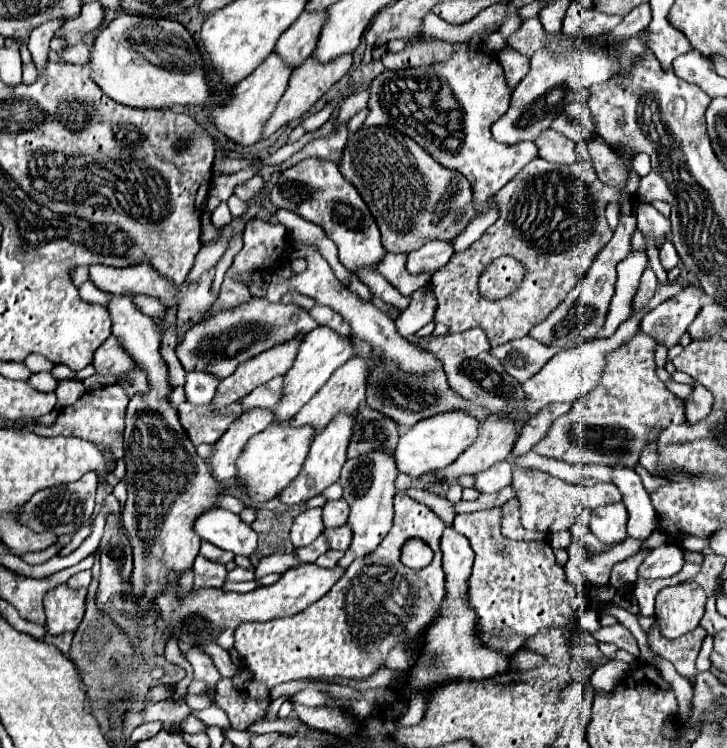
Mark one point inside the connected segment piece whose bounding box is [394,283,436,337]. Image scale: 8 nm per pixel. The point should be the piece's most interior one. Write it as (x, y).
(421, 311)

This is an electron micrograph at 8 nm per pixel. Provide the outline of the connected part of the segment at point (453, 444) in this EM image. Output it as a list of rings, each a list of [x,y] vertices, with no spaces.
[[[450,411],[422,419],[420,423],[416,423],[414,427],[410,427],[406,433],[400,435],[400,441],[394,451],[396,469],[400,473],[410,475],[412,479],[418,479],[428,471],[440,471],[448,467],[478,437],[478,425],[480,421],[462,411]]]

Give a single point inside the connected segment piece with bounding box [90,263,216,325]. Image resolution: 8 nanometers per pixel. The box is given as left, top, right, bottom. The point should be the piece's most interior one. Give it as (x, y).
(193, 300)

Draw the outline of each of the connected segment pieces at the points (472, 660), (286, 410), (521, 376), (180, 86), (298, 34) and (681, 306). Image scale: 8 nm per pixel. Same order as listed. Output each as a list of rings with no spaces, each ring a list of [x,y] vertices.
[[[452,527],[444,529],[442,535],[442,567],[446,575],[446,595],[438,611],[438,619],[434,619],[432,627],[426,631],[426,649],[430,659],[423,662],[422,667],[416,670],[410,680],[410,684],[416,691],[425,689],[430,685],[441,683],[444,680],[455,680],[458,677],[468,679],[488,679],[496,673],[502,673],[510,665],[510,657],[504,655],[504,651],[490,649],[482,643],[478,633],[478,619],[468,603],[468,579],[472,571],[474,551],[468,543],[468,539],[460,533],[456,533]]]
[[[320,325],[314,331],[310,331],[308,337],[304,339],[304,343],[300,345],[298,353],[296,353],[294,365],[284,375],[280,403],[276,403],[276,407],[270,409],[274,415],[274,421],[284,423],[284,421],[292,419],[310,401],[310,397],[314,393],[318,393],[318,389],[330,379],[330,375],[352,357],[352,349],[354,349],[352,337],[342,337],[326,325]]]
[[[522,337],[522,339],[514,339],[502,347],[492,349],[492,355],[496,359],[502,361],[502,365],[506,367],[506,371],[520,383],[528,381],[530,377],[534,377],[556,353],[568,349],[568,347],[576,347],[578,343],[582,343],[580,339],[568,343],[566,347],[548,347],[544,343],[538,343],[532,337]]]
[[[120,13],[98,31],[90,51],[90,69],[92,81],[106,95],[128,107],[206,105],[212,99],[194,39],[178,21]]]
[[[304,11],[278,39],[274,53],[282,57],[282,61],[296,69],[304,59],[312,55],[312,49],[316,47],[316,39],[320,35],[320,27],[324,25],[326,13],[308,13]]]
[[[694,287],[682,289],[674,299],[668,299],[662,305],[658,305],[654,311],[650,311],[642,319],[640,329],[652,335],[656,343],[662,343],[670,349],[688,331],[688,325],[694,321],[696,313],[704,303],[706,295],[702,289]]]

